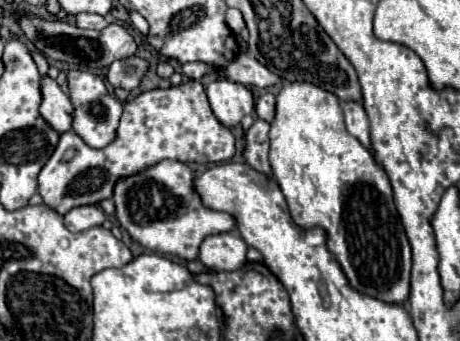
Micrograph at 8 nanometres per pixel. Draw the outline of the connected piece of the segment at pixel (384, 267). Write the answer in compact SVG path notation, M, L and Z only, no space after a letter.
M293 81L283 85L277 93L275 119L269 129L269 141L273 177L277 179L287 199L293 221L305 229L323 227L327 231L329 251L337 257L353 287L381 301L405 303L409 297L411 245L393 203L391 183L385 169L375 163L373 155L353 135L347 133L337 95L317 85L309 85L307 81Z

